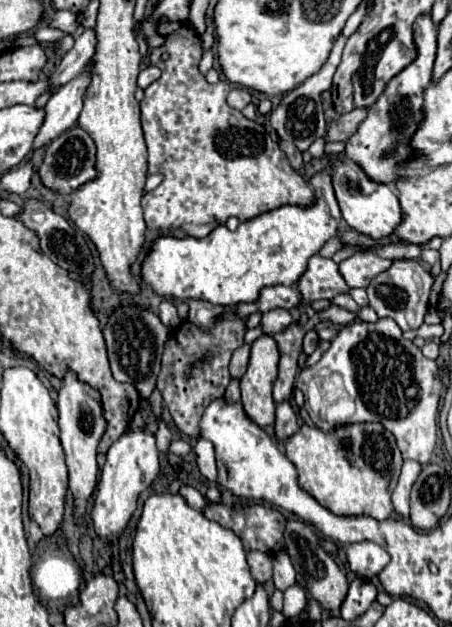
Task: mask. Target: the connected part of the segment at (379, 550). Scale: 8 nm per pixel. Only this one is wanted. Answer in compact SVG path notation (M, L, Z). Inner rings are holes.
M354 542L346 546L350 570L362 578L374 578L390 562L390 554L376 542Z

